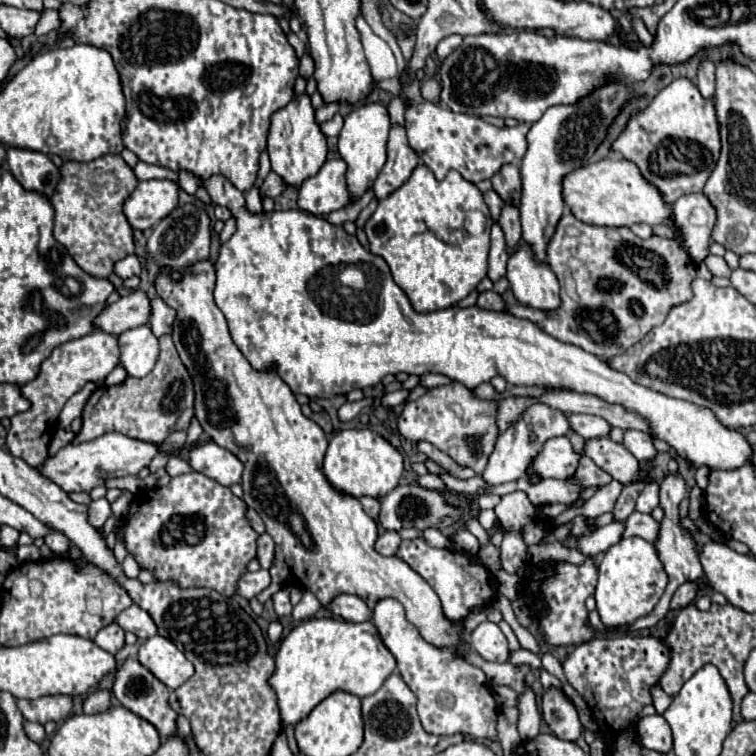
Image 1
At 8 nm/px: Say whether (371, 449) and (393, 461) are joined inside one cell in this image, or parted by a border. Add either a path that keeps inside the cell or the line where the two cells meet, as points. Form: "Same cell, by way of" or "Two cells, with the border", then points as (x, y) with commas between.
Same cell, by way of (383, 454)

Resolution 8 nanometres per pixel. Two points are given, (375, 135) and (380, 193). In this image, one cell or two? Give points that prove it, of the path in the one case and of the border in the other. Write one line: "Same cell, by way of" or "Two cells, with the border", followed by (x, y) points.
Two cells, with the border (373, 188), (373, 185), (375, 184), (375, 179), (379, 176), (379, 173), (382, 172), (387, 160), (387, 145), (392, 125)

